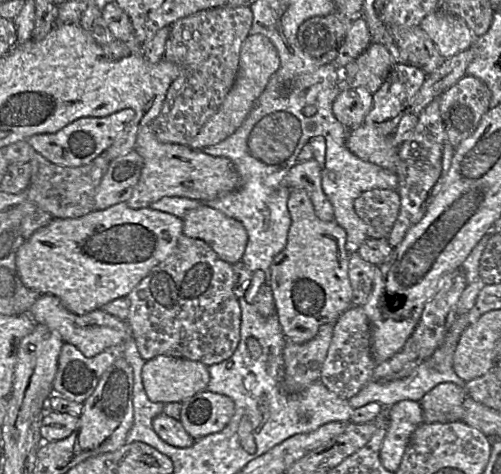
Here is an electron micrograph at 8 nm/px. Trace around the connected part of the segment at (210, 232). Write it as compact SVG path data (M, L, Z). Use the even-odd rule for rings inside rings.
M206 205L186 214L182 234L203 240L231 265L240 263L248 242L248 234L242 223Z

